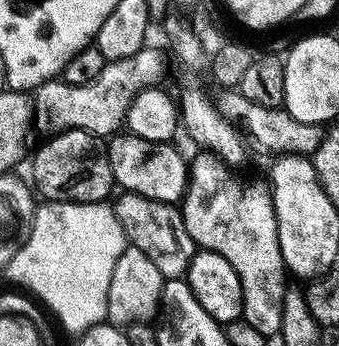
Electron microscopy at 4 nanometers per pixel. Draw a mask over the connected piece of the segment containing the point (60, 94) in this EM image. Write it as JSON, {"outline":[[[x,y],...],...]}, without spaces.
{"outline":[[[143,46],[136,56],[107,62],[106,67],[88,84],[68,84],[61,80],[45,82],[33,91],[32,101],[37,125],[47,126],[50,132],[87,130],[95,136],[113,136],[123,129],[126,113],[132,100],[140,92],[151,89],[162,74],[162,57],[159,51]]]}

